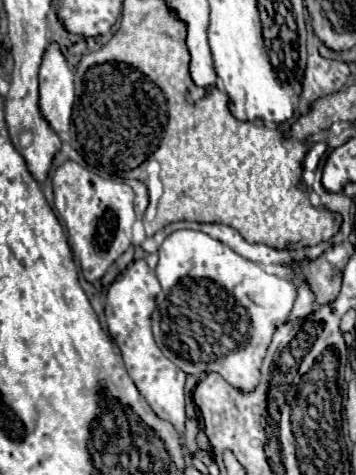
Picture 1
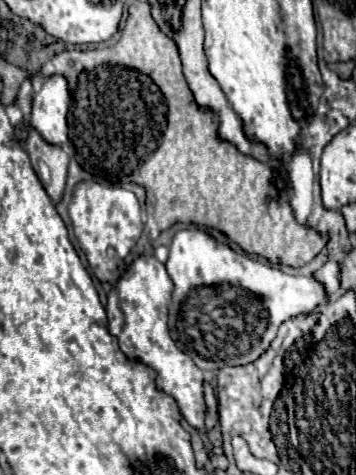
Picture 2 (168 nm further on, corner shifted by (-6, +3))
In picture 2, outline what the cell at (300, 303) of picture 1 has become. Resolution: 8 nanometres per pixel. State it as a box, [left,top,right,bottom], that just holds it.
[314,262,340,296]

